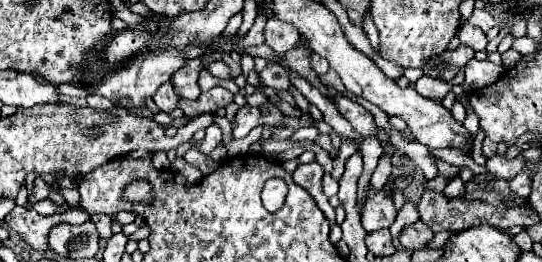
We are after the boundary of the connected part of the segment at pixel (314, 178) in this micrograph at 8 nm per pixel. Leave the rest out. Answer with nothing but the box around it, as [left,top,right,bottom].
[292,162,336,224]

